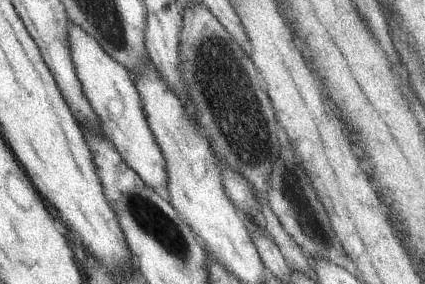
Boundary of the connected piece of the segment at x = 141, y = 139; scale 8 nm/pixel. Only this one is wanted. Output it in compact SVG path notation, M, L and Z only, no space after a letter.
M70 23L67 38L76 77L92 111L97 115L100 131L144 183L151 188L167 185L165 159L148 127L133 75L121 63L114 61L96 38L90 37L76 24Z

